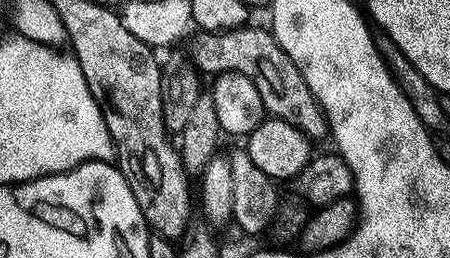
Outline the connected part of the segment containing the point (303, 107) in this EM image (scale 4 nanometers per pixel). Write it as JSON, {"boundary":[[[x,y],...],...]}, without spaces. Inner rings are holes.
{"boundary":[[[245,26],[225,32],[205,32],[197,35],[198,38],[190,49],[192,65],[201,74],[209,72],[209,77],[212,78],[222,72],[246,74],[246,78],[254,82],[258,94],[262,94],[264,111],[269,117],[290,122],[290,126],[302,130],[302,134],[306,134],[313,142],[319,142],[323,136],[325,139],[329,135],[328,120],[324,117],[324,111],[320,109],[320,104],[314,98],[310,86],[306,86],[298,66],[294,66],[286,50],[278,46],[276,37],[267,27],[252,27]]]}

